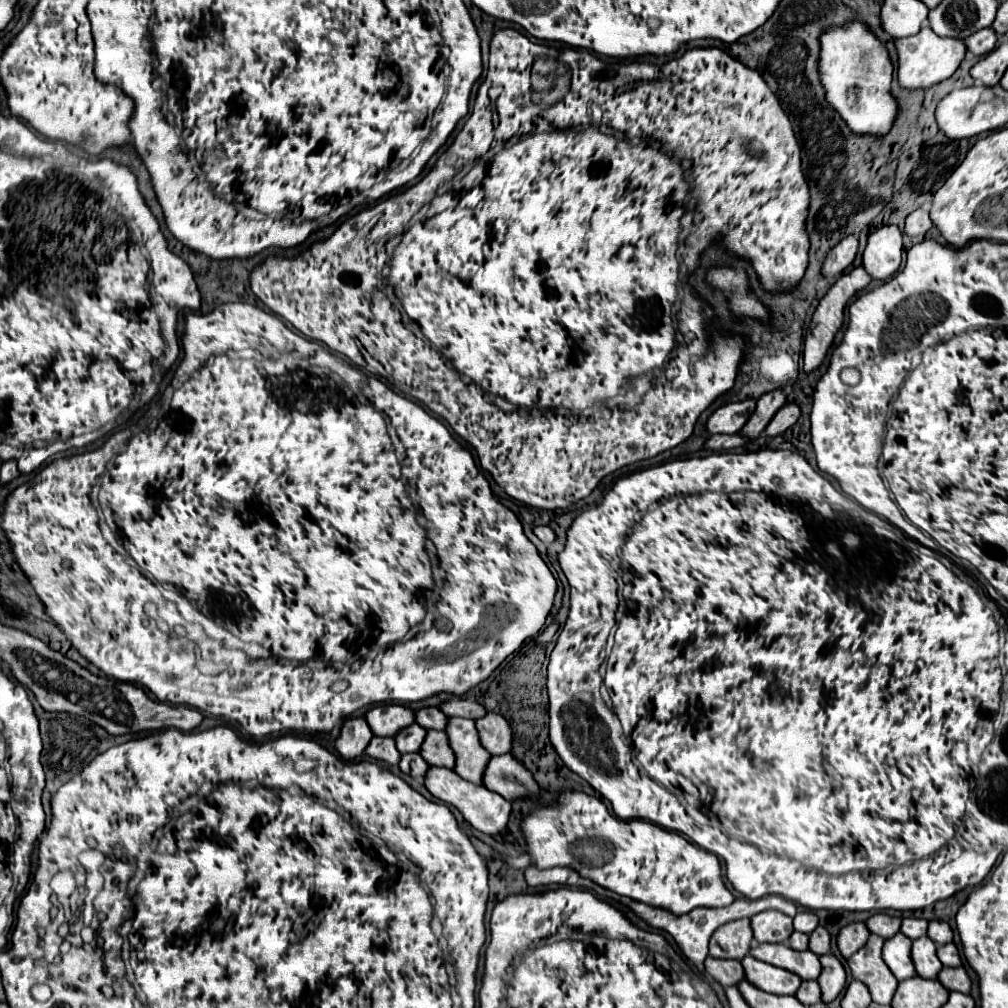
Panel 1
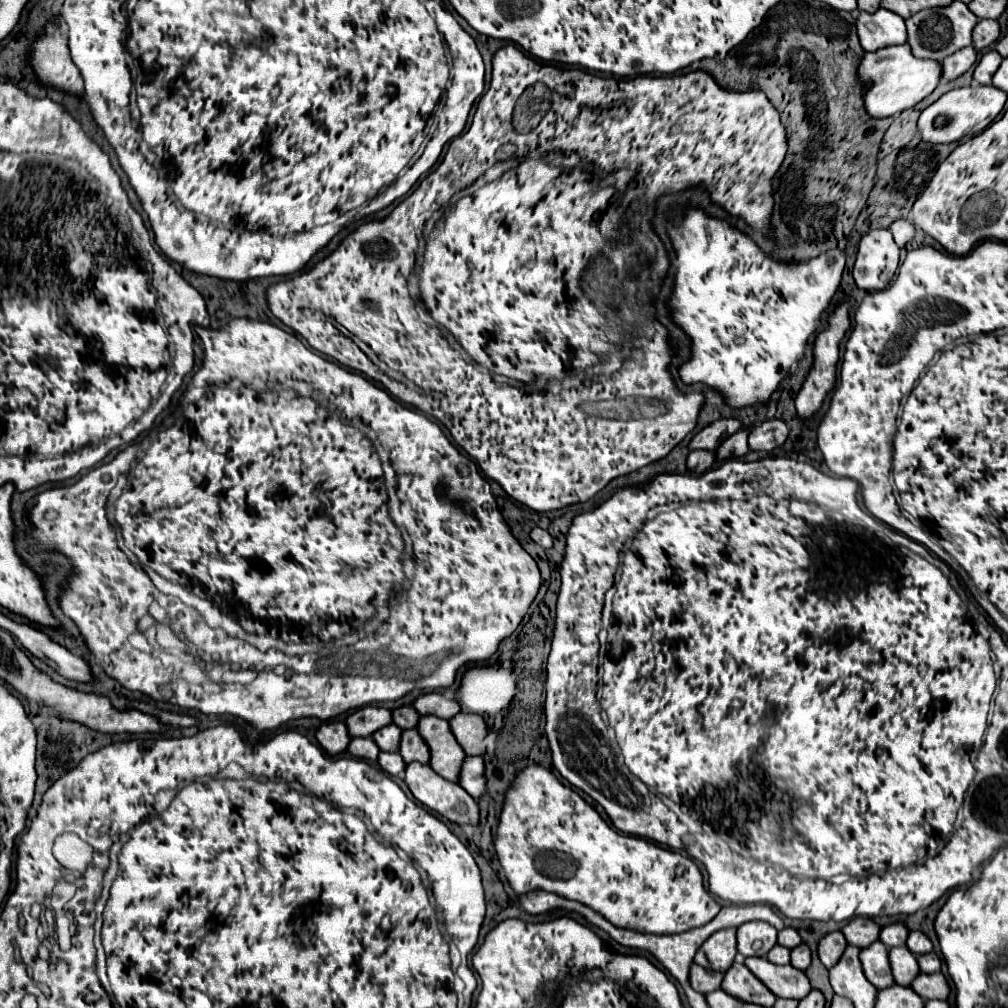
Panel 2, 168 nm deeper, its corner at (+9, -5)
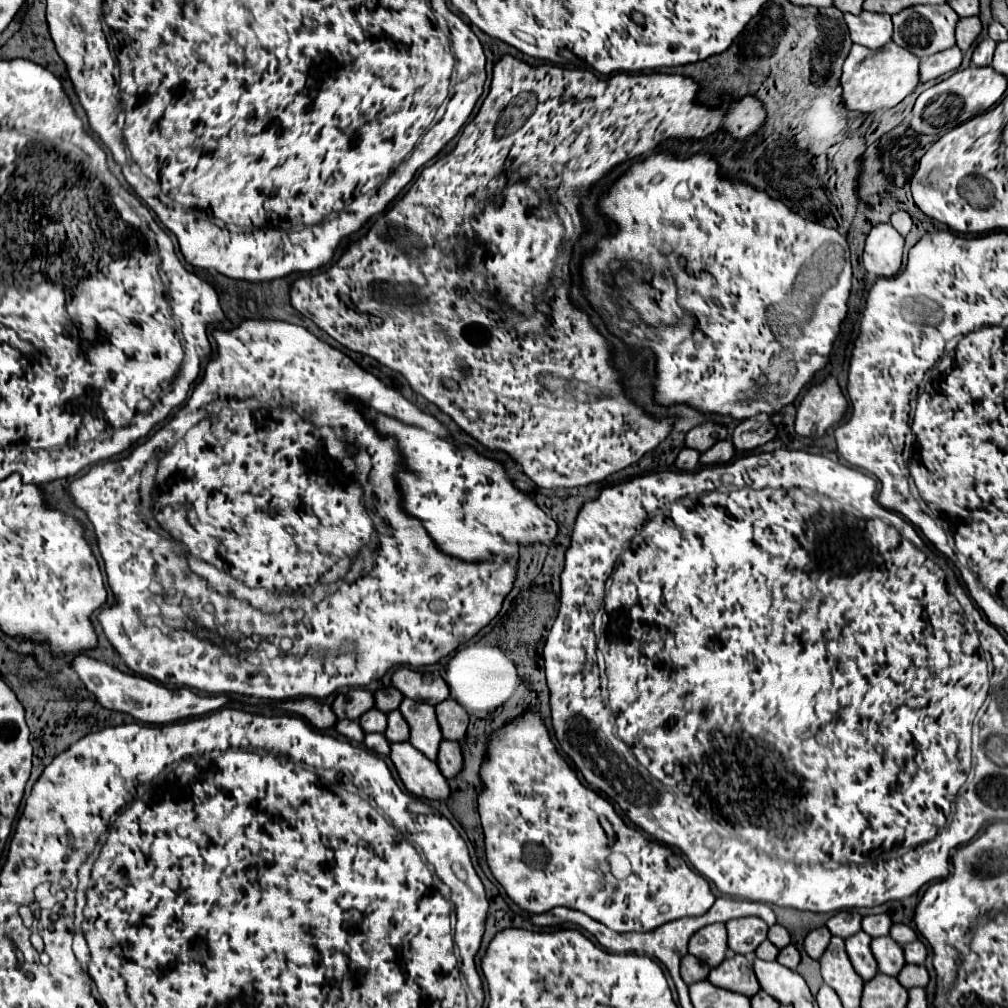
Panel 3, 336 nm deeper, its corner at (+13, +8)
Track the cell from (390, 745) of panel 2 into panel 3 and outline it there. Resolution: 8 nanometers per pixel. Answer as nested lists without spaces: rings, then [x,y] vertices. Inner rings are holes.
[[[375,707],[369,709],[365,715],[361,715],[359,725],[365,733],[383,733],[387,725],[387,715],[383,711],[377,711]]]

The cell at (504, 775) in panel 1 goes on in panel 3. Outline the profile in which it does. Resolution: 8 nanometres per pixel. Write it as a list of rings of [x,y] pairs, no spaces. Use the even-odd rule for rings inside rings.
[[[443,739],[441,747],[439,747],[439,755],[437,755],[437,767],[439,767],[439,771],[447,779],[451,779],[451,777],[455,777],[461,771],[461,765],[463,765],[463,757],[461,757],[459,743]]]

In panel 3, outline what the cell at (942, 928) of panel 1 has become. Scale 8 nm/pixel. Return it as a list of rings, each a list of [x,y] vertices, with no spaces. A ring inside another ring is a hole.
[[[897,923],[897,925],[893,925],[891,927],[891,933],[889,933],[899,945],[905,945],[905,943],[911,943],[911,941],[915,941],[917,939],[917,935],[915,935],[915,931],[911,929],[911,927],[907,927],[907,925],[903,925],[903,923]]]

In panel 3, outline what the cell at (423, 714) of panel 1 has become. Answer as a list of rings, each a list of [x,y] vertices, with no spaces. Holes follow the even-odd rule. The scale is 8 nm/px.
[[[395,687],[377,689],[377,691],[373,693],[373,697],[375,697],[375,707],[377,707],[379,711],[383,711],[383,713],[389,713],[389,711],[397,709],[399,703],[401,703],[401,699],[403,699],[401,691],[397,691]]]

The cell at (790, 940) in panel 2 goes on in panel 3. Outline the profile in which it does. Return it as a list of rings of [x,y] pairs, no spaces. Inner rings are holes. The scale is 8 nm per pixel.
[[[773,925],[773,927],[769,929],[767,939],[769,939],[777,949],[783,949],[785,945],[789,945],[789,933],[787,933],[787,929],[781,927],[781,925]]]

